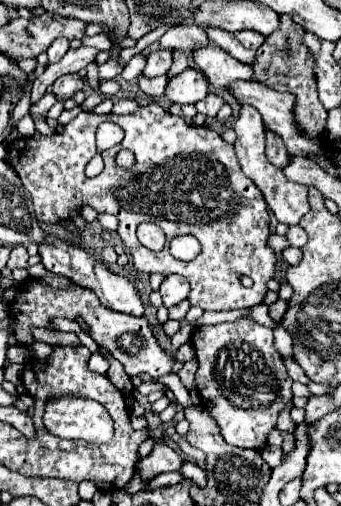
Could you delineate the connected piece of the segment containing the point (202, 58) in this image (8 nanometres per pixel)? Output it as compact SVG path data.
M214 43L208 45L208 47L196 49L192 53L192 57L194 57L194 63L198 65L198 69L208 77L208 81L216 89L230 91L230 85L234 81L250 81L250 79L254 79L254 71L252 71L250 65L240 63L238 59L226 55Z

